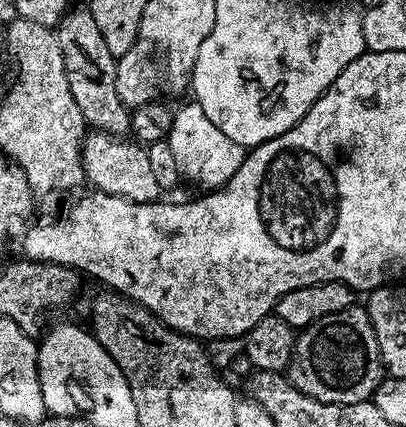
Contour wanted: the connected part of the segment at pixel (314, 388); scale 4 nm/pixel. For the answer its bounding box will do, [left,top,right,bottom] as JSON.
[286,305,382,403]

